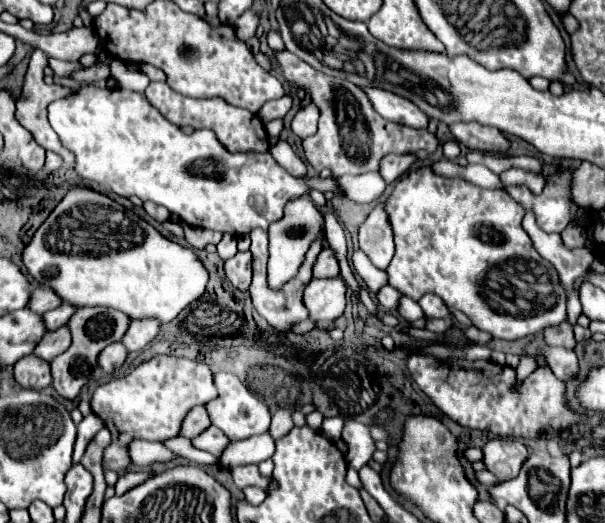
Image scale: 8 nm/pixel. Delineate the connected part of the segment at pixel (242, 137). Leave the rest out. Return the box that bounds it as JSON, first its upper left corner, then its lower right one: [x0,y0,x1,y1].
[146,82,270,152]

